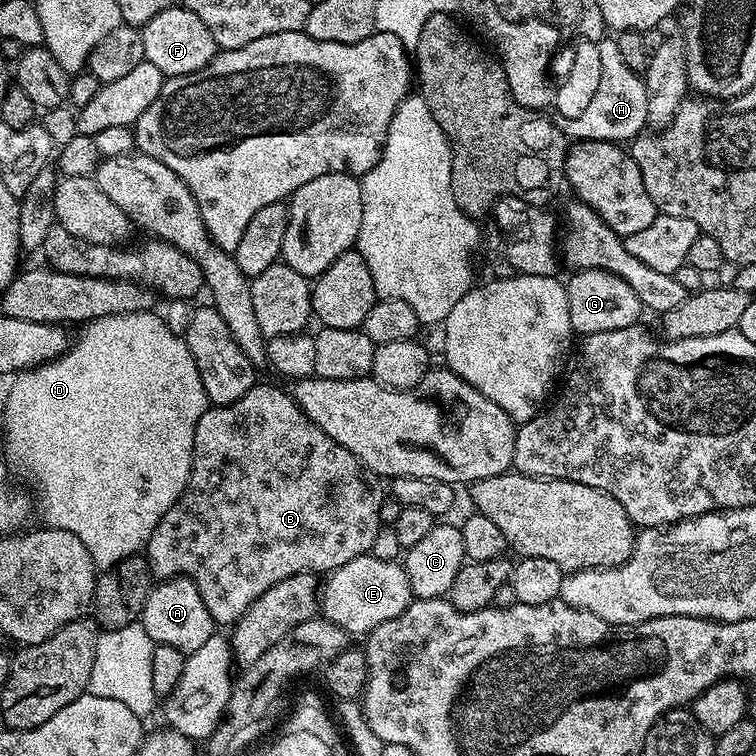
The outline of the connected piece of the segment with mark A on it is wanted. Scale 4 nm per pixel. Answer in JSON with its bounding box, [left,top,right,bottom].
[142,576,218,654]

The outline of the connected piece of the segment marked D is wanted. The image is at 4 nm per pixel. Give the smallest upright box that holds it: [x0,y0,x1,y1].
[3,311,210,562]

